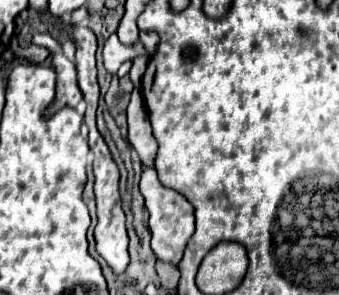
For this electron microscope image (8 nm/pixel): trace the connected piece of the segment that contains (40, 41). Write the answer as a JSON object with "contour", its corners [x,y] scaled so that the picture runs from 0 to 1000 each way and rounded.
{"contour":[[[103,115],[94,146],[109,156],[133,156],[150,176],[156,197],[156,231],[168,244],[168,312],[162,312],[162,339],[156,339],[156,366],[221,366],[245,325],[239,305],[227,292],[227,244],[221,224],[192,197],[180,156],[168,136],[156,136],[145,115]]]}

